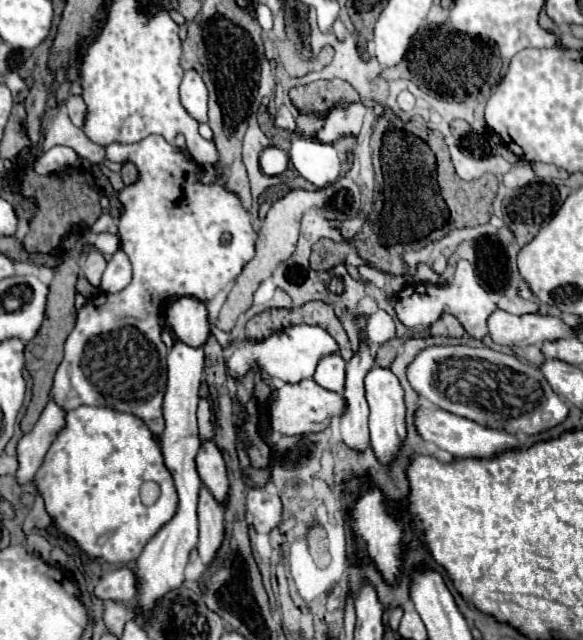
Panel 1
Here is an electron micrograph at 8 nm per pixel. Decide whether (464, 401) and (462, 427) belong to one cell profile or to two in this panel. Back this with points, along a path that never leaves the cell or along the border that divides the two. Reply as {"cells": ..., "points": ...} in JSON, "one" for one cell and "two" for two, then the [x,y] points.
{"cells":"two","points":[[425,402],[432,403],[446,412],[478,422],[478,424],[482,424],[486,428],[502,430]]}

